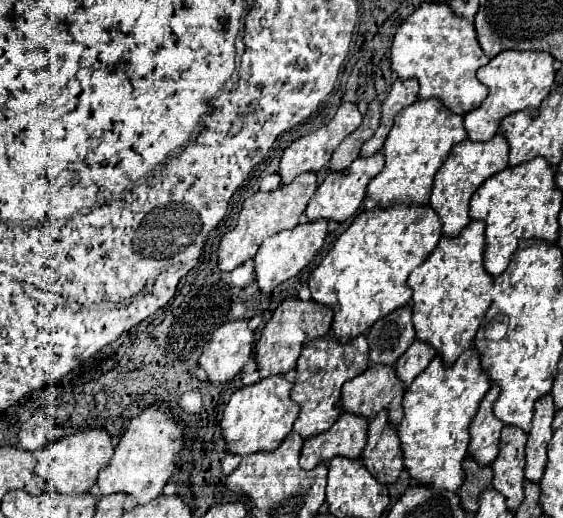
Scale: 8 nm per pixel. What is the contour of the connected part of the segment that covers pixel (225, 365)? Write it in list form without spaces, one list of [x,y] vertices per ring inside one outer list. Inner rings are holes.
[[[235,320],[217,328],[198,362],[207,374],[207,382],[225,384],[233,380],[251,358],[253,342],[255,332],[249,330],[247,320]]]

